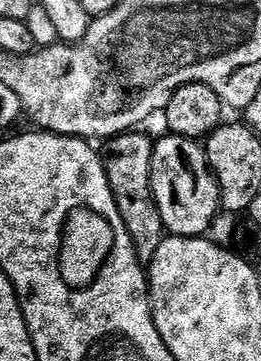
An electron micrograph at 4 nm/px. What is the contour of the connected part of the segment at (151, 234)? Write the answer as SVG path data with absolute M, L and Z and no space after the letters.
M131 129L121 135L113 136L105 144L106 151L104 162L108 185L114 194L118 218L124 221L124 225L130 234L130 240L134 243L134 251L138 255L138 262L148 265L161 245L164 238L162 218L154 204L154 194L150 188L150 166L152 165L152 153L155 140L141 135L141 130Z

